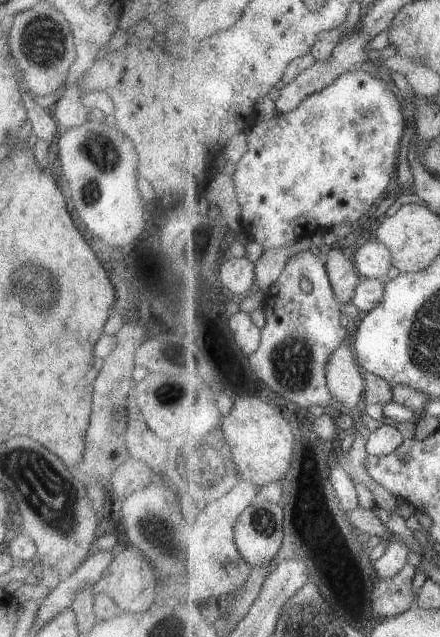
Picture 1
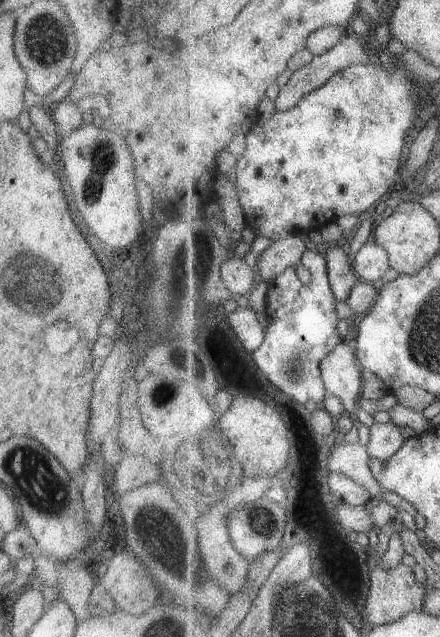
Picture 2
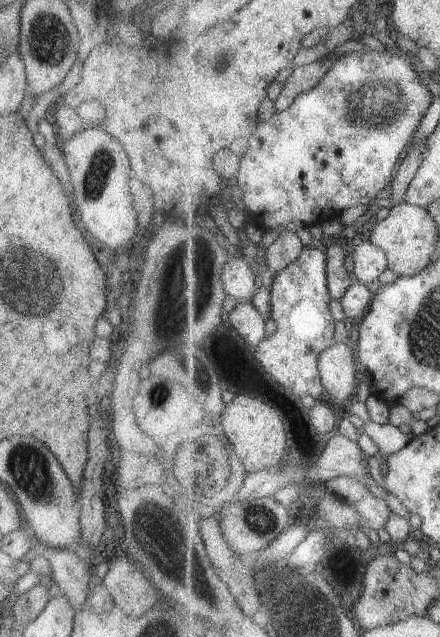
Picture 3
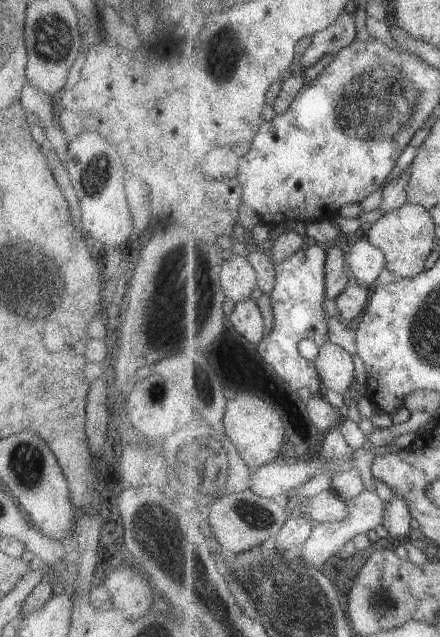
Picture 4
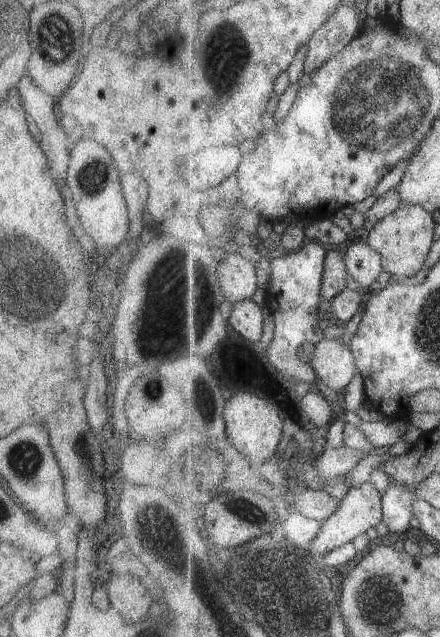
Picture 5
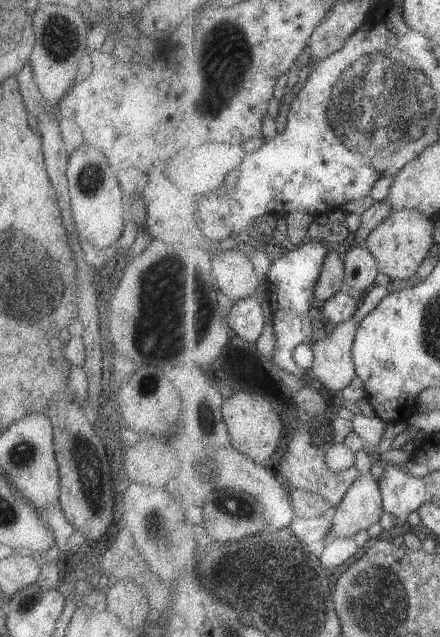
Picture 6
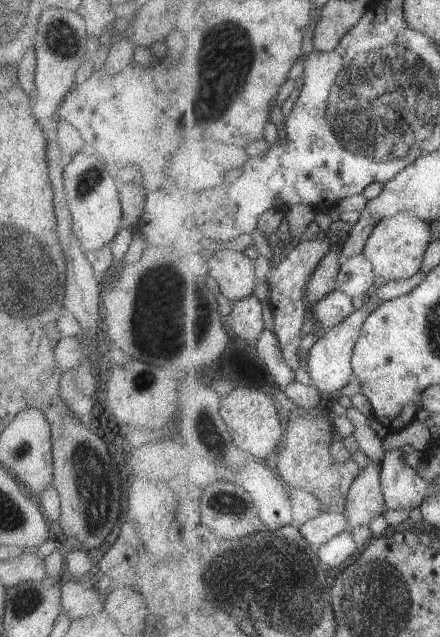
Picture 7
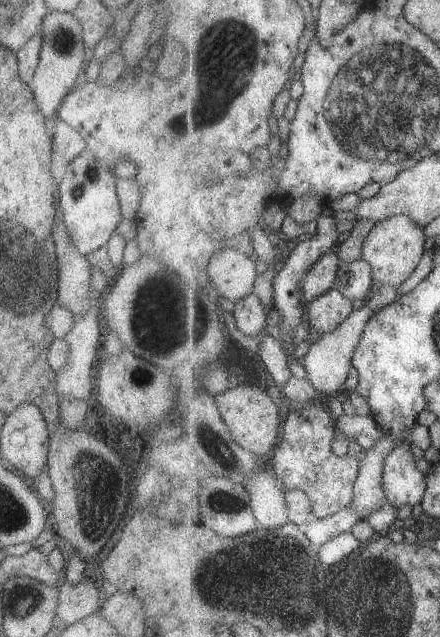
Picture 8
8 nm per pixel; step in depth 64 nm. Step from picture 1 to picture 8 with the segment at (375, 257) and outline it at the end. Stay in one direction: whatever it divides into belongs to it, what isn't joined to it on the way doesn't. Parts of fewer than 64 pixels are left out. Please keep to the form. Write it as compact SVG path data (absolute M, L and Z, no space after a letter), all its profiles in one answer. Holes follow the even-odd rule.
M359 258L353 262L341 263L333 289L339 290L351 300L366 302L371 295L374 281L372 264L365 258Z

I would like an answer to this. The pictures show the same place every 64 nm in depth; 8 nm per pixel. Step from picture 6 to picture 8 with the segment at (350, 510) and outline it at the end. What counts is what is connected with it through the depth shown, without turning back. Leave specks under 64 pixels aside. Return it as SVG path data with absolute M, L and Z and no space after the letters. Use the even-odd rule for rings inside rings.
M381 438L381 440L377 440L377 444L375 444L371 450L367 451L365 460L361 461L361 474L356 480L355 496L353 496L352 501L357 507L357 512L359 512L360 515L366 516L371 514L371 512L374 512L374 510L377 510L388 502L387 493L383 486L383 474L385 472L387 456L389 456L389 453L393 450L393 446L395 446L393 442L391 447L391 444L387 442L387 438Z

